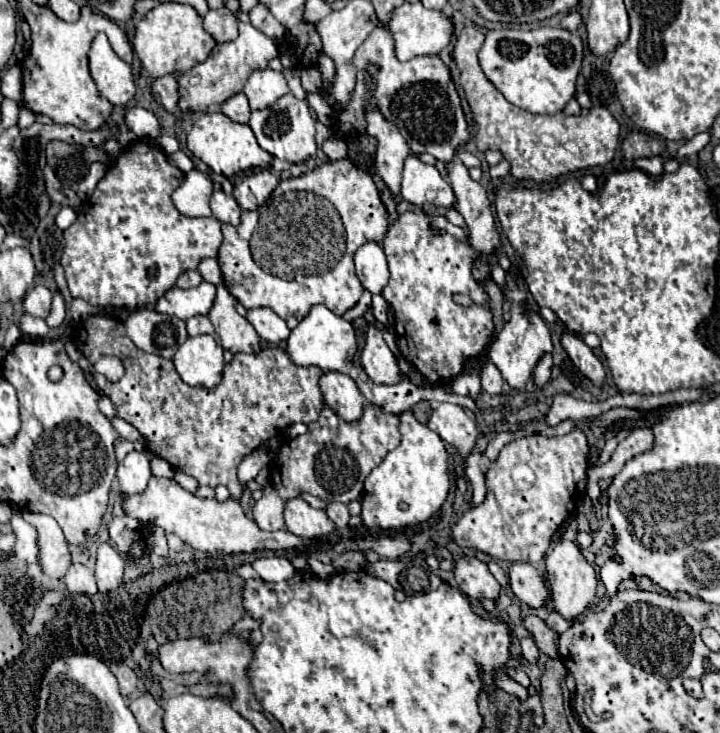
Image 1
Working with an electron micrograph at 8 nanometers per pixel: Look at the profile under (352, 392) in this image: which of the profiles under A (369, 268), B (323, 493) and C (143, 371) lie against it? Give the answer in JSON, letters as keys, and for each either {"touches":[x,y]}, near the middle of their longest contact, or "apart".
{"A":"apart","B":{"touches":[345,419]},"C":{"touches":[321,390]}}

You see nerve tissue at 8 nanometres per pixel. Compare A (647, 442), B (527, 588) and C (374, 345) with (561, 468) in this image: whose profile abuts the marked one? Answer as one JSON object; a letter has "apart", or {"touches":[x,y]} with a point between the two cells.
{"A":{"touches":[586,479]},"B":{"touches":[523,561]},"C":"apart"}

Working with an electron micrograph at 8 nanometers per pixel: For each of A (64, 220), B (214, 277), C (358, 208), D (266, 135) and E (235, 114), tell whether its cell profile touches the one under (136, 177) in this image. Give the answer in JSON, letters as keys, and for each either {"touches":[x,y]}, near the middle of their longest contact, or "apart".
{"A":{"touches":[74,221]},"B":{"touches":[204,257]},"C":{"touches":[221,240]},"D":"apart","E":"apart"}

